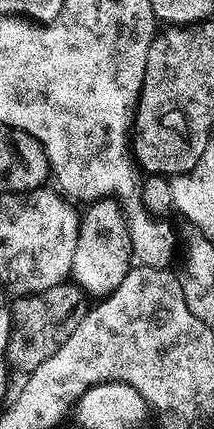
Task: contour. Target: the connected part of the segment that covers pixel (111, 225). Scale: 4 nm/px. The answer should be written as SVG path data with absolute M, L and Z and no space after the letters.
M106 199L84 206L77 223L75 259L71 259L71 277L86 294L108 295L123 283L133 261L131 239L127 235L127 223L116 201Z

